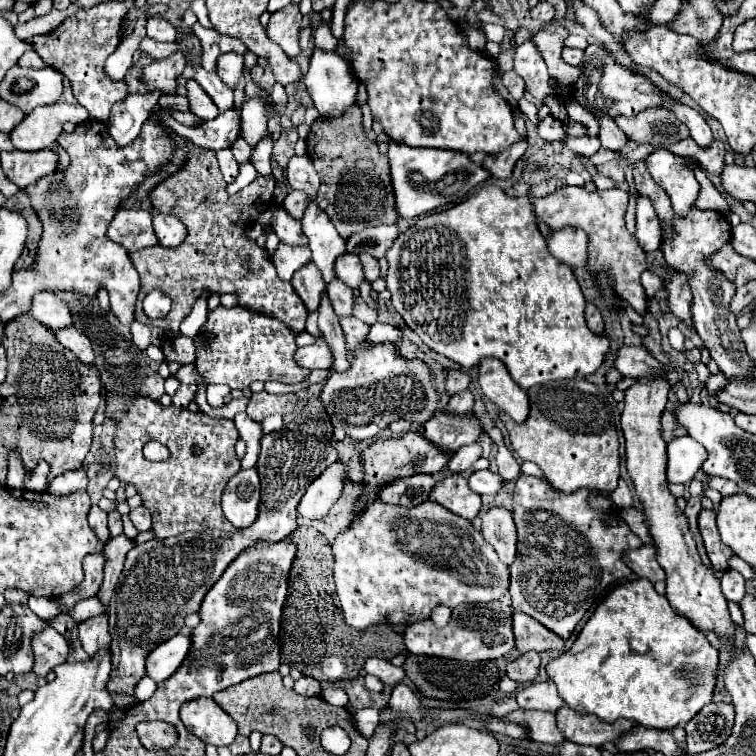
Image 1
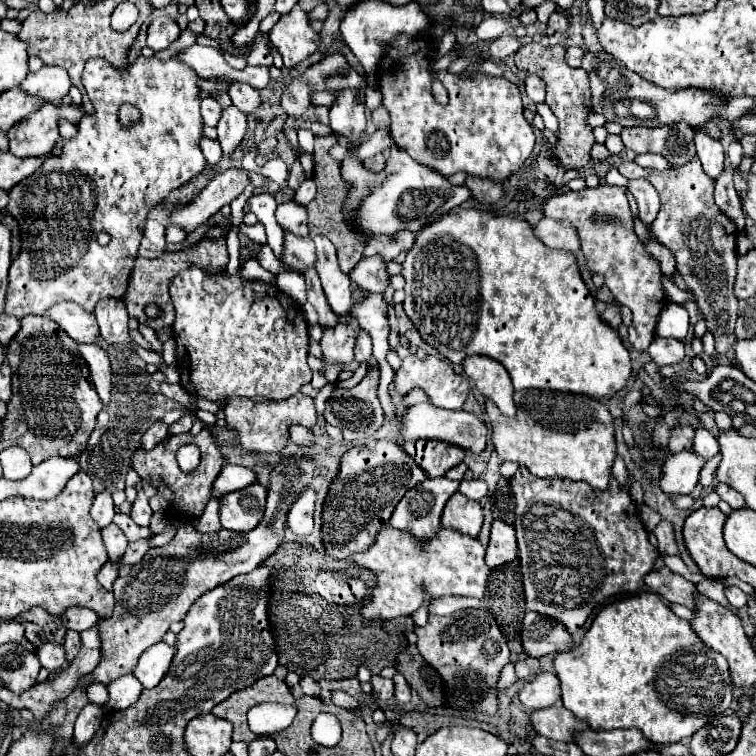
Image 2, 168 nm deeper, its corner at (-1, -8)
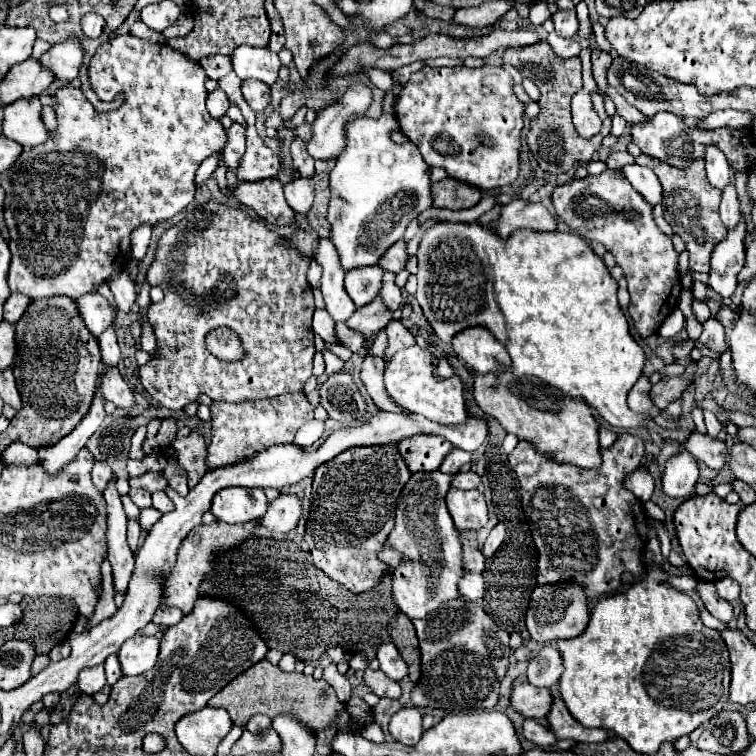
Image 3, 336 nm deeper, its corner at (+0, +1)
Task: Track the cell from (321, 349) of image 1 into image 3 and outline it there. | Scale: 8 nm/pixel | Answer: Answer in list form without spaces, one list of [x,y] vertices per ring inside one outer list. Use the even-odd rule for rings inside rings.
[[[377,296],[371,304],[357,308],[353,316],[347,320],[347,326],[359,332],[365,340],[373,340],[373,336],[385,328],[385,324],[393,318],[393,314],[383,306],[383,300]]]

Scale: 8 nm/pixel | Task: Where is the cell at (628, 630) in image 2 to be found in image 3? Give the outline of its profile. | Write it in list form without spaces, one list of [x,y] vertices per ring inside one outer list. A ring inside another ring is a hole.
[[[641,580],[627,592],[601,598],[591,610],[585,632],[571,640],[559,640],[557,650],[565,666],[559,678],[561,698],[571,716],[583,726],[613,730],[641,754],[653,754],[665,740],[673,742],[691,734],[721,712],[729,698],[731,664],[723,638],[699,620],[699,610],[689,596],[667,584]]]

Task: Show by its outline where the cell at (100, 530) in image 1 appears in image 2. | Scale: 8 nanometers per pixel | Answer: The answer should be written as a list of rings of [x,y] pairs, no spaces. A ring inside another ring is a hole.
[[[102,491],[96,495],[94,505],[92,505],[92,519],[98,523],[98,527],[106,527],[108,523],[112,523],[114,517],[114,503],[112,503],[112,495],[108,491]]]

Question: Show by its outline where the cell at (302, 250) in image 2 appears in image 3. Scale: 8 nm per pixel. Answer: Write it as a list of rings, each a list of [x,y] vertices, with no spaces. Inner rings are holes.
[[[267,178],[259,182],[239,182],[233,194],[241,204],[253,208],[257,216],[261,216],[269,224],[295,224],[295,212],[287,206],[283,198],[283,184],[279,180]]]

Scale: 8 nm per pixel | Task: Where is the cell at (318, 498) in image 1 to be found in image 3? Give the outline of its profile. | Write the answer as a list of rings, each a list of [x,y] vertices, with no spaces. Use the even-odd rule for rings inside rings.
[[[281,494],[277,500],[269,504],[269,510],[263,514],[261,524],[271,532],[285,534],[287,530],[297,528],[301,514],[303,514],[301,498],[297,494]]]

